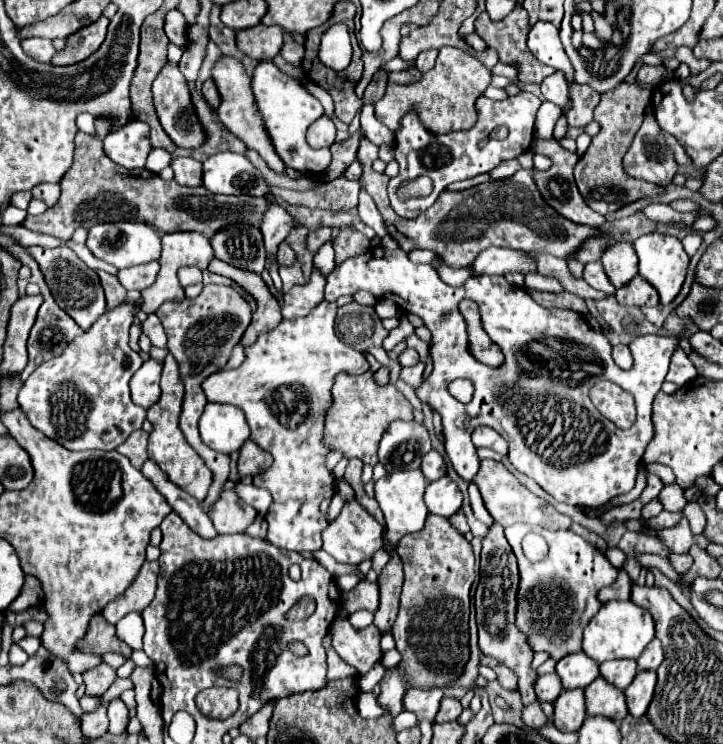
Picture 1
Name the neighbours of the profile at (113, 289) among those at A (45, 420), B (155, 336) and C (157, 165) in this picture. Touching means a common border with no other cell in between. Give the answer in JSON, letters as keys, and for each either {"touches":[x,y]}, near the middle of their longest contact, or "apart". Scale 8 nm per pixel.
{"A":{"touches":[117,307]},"B":"apart","C":"apart"}

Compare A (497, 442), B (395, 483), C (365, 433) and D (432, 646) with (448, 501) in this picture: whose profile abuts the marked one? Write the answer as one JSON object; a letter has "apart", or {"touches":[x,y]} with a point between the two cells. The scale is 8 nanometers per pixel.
{"A":"apart","B":{"touches":[423,498]},"C":"apart","D":{"touches":[438,514]}}

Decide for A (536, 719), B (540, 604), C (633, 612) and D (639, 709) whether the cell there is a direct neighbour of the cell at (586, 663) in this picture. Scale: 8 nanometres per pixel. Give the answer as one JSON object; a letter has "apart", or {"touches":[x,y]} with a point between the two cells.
{"A":"apart","B":{"touches":[568,654]},"C":{"touches":[590,657]},"D":"apart"}

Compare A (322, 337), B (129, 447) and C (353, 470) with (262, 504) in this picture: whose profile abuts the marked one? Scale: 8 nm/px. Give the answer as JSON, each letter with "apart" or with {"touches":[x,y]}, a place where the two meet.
{"A":{"touches":[269,494]},"B":"apart","C":"apart"}

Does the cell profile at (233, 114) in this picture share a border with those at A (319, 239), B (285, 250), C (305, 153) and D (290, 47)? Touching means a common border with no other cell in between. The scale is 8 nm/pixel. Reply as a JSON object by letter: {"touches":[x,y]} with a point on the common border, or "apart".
{"A":"apart","B":"apart","C":{"touches":[265,124]},"D":"apart"}

